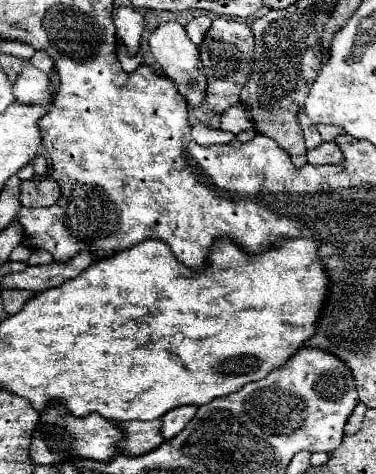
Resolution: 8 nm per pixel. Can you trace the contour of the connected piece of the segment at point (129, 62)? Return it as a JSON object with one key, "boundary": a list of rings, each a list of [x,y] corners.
{"boundary":[[[118,44],[116,50],[118,50],[118,60],[120,60],[124,72],[132,72],[132,70],[136,70],[136,68],[142,64],[142,54],[136,54],[134,58],[130,58],[130,56],[126,54],[126,48],[124,48],[122,44]]]}

